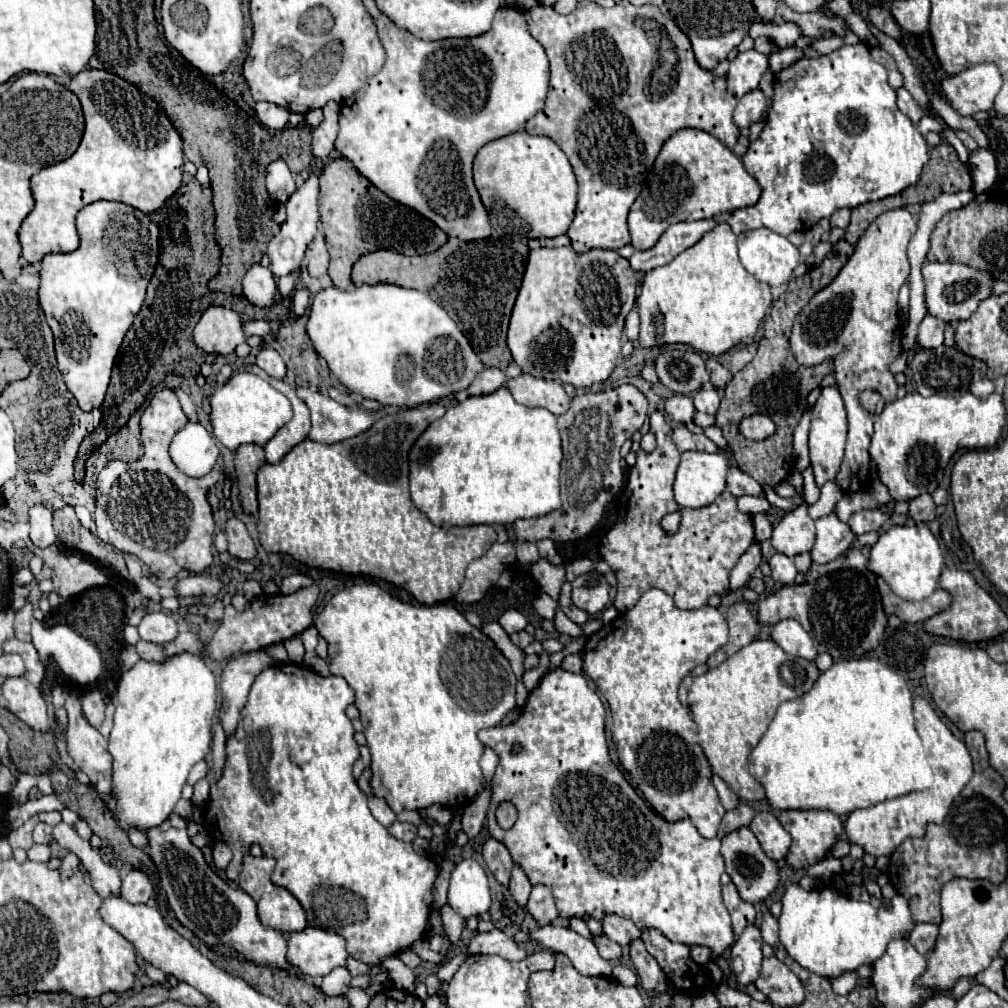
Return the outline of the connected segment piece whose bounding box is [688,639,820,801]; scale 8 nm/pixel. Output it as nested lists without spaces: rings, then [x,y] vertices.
[[[754,639],[716,669],[694,677],[688,689],[688,705],[698,725],[698,743],[712,771],[726,781],[740,801],[764,799],[764,787],[748,773],[748,755],[766,733],[778,705],[784,699],[804,695],[818,675],[814,661],[784,653],[772,639]]]

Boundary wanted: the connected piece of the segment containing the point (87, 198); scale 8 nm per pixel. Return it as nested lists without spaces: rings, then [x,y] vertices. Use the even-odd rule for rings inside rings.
[[[84,69],[78,75],[70,79],[68,89],[80,99],[86,127],[82,141],[76,149],[76,153],[56,165],[44,167],[30,179],[30,189],[34,195],[34,209],[28,213],[28,217],[22,221],[18,239],[22,245],[22,257],[28,263],[38,263],[48,253],[70,253],[78,247],[78,235],[76,235],[76,213],[86,207],[88,203],[108,199],[108,201],[120,201],[126,205],[132,205],[144,213],[152,213],[164,205],[166,199],[170,199],[176,189],[180,187],[182,179],[182,165],[184,165],[184,151],[182,151],[182,139],[172,127],[172,123],[166,119],[160,105],[150,99],[146,93],[142,93],[132,83],[124,81],[118,75],[112,75],[104,69]]]

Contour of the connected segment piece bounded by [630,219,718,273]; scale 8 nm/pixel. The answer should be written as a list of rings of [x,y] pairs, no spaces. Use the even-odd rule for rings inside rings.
[[[700,219],[700,221],[686,221],[686,223],[676,223],[672,227],[668,227],[658,245],[654,245],[652,249],[646,251],[636,251],[630,257],[630,265],[634,271],[652,271],[656,267],[662,267],[666,263],[670,263],[676,255],[680,255],[680,251],[692,247],[692,243],[700,241],[700,237],[710,231],[718,221],[714,219]]]

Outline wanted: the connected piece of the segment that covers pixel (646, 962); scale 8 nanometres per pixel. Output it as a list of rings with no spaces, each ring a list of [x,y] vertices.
[[[634,939],[630,943],[630,959],[632,959],[634,967],[638,969],[642,987],[648,993],[667,993],[672,995],[676,992],[668,985],[668,981],[664,979],[664,973],[662,973],[660,965],[656,963],[656,959],[646,951],[642,939]]]

